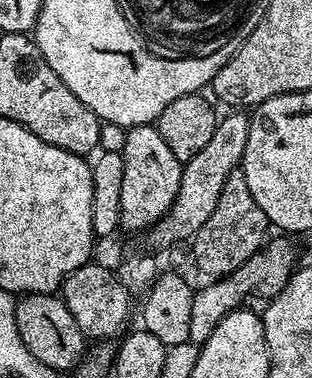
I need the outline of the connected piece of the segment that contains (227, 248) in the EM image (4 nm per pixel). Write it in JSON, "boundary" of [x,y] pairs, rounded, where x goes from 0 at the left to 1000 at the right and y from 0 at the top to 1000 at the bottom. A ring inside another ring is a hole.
{"boundary":[[[760,442],[724,474],[724,495],[712,495],[712,516],[699,516],[699,537],[673,566],[673,579],[647,590],[625,627],[609,638],[615,680],[628,701],[667,738],[721,735],[747,725],[801,675],[814,675],[862,624],[865,598],[840,548],[814,537],[814,516],[801,516],[801,495],[788,495],[779,444]]]}

